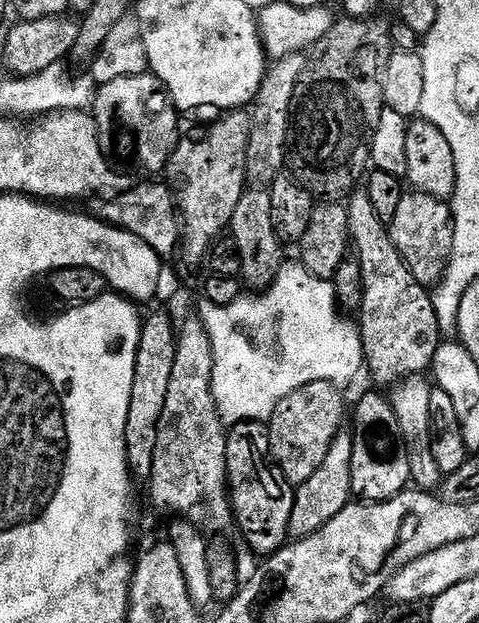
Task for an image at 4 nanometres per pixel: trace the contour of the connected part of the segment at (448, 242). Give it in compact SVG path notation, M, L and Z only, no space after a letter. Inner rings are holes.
M405 192L402 196L402 204L398 204L398 212L394 212L394 220L390 224L394 248L398 248L402 260L423 286L435 287L448 267L455 227L452 207L445 199L419 192Z

